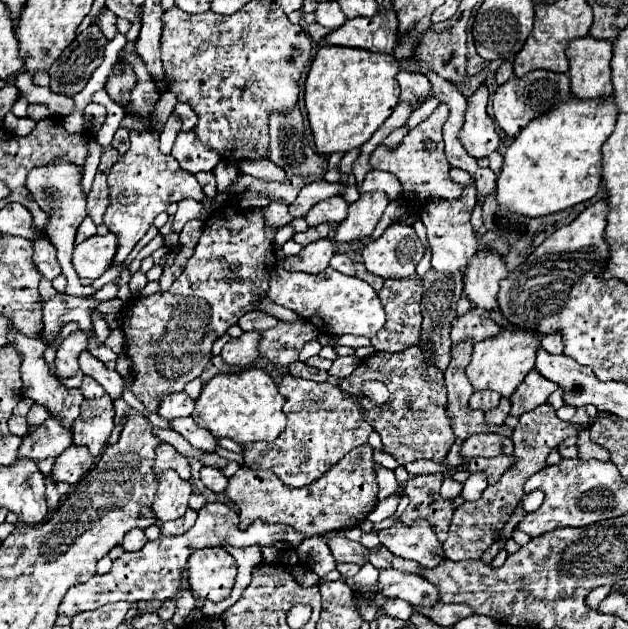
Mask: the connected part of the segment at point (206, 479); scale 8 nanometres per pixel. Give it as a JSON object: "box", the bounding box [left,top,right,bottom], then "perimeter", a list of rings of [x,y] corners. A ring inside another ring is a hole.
{"box":[200,466,228,494],"perimeter":[[[204,466],[200,470],[200,480],[204,482],[206,488],[210,488],[216,494],[222,494],[228,486],[228,478],[218,468],[210,468],[210,466]]]}

